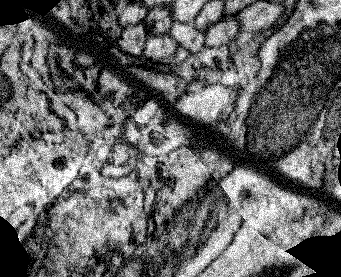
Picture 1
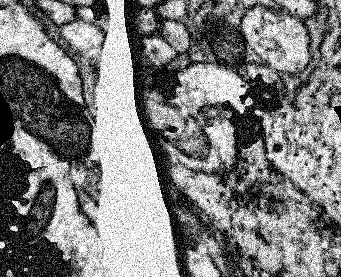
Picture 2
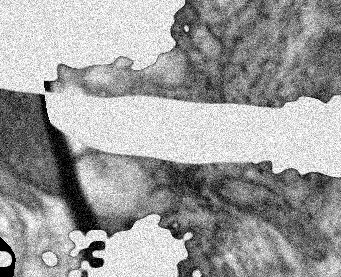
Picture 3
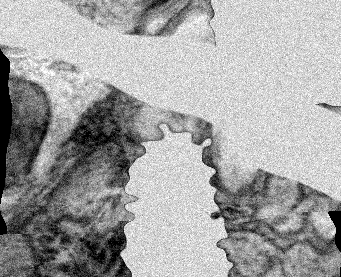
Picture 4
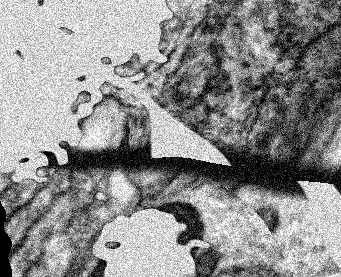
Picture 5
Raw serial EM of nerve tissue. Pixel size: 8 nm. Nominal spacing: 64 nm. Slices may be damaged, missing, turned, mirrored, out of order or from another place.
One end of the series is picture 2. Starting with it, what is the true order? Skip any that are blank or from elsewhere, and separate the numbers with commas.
2, 1, 5, 3, 4

